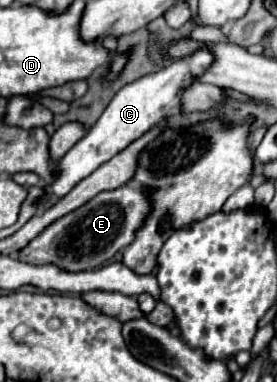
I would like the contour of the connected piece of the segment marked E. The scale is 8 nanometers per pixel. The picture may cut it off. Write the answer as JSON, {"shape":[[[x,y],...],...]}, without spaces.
{"shape":[[[127,183],[119,189],[101,191],[79,209],[45,227],[19,251],[19,261],[31,265],[49,263],[71,273],[101,267],[111,261],[119,249],[131,243],[131,239],[135,237],[135,227],[139,227],[139,223],[143,223],[143,215],[147,215],[147,207],[151,207],[151,203],[143,199],[143,191],[139,191],[139,185]]]}

